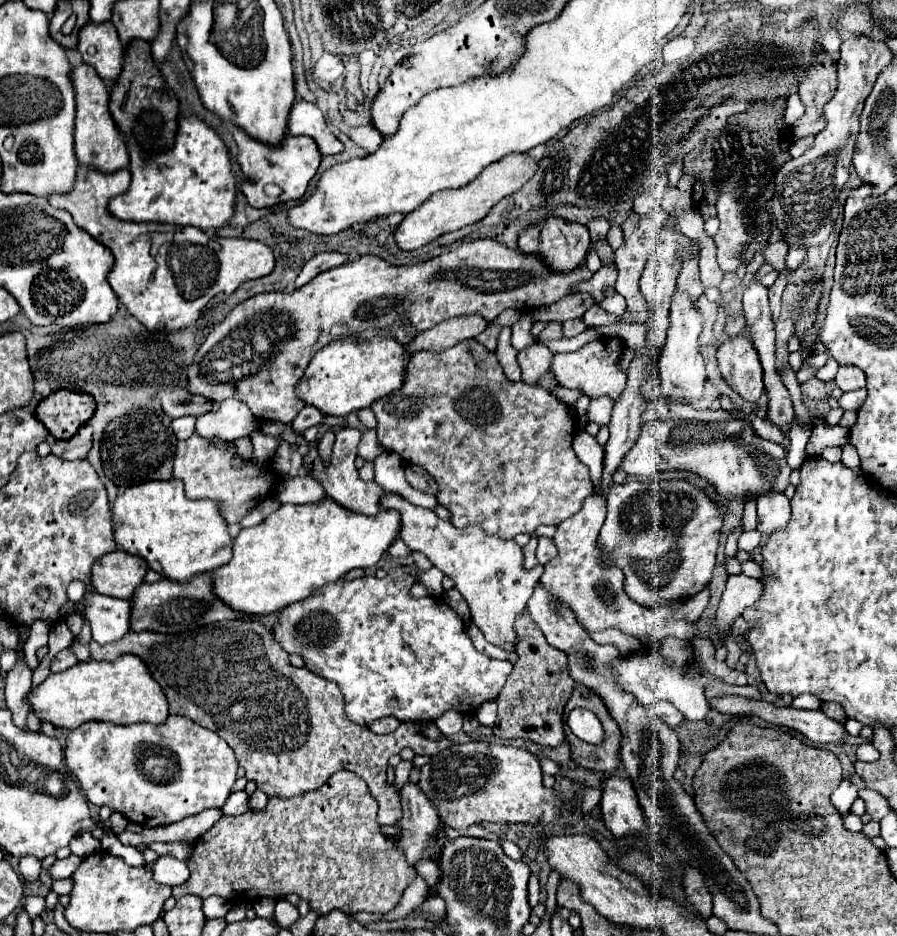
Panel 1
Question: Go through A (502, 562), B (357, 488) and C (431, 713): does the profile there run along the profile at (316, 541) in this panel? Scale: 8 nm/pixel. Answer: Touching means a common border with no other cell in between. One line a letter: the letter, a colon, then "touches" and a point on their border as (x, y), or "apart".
A: touches (399, 517)
B: touches (351, 510)
C: touches (311, 594)

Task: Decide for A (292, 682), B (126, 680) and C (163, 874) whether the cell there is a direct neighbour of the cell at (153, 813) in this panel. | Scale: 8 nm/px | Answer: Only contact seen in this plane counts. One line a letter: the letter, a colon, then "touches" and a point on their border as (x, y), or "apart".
A: touches (211, 731)
B: touches (120, 724)
C: apart

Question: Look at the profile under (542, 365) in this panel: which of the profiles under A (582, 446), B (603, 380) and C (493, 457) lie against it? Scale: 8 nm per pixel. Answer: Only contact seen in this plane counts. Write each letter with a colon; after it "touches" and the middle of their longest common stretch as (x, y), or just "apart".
A: apart
B: touches (552, 363)
C: touches (529, 383)

